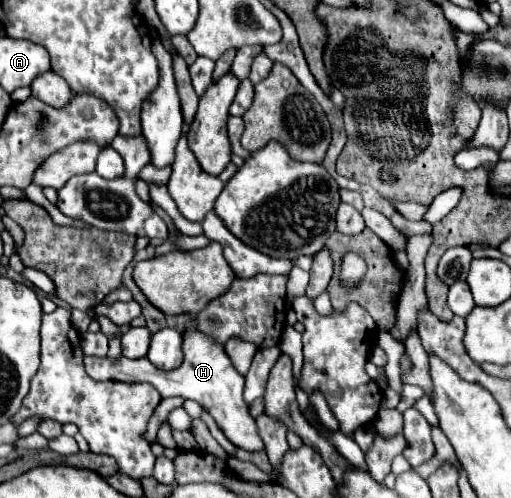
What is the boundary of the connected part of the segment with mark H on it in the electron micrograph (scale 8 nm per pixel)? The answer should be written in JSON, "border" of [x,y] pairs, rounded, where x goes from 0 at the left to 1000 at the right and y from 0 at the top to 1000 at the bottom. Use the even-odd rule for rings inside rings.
{"border":[[[370,641],[358,665],[358,729],[339,745],[319,745],[305,739],[288,717],[276,721],[249,721],[237,717],[233,725],[213,725],[209,717],[166,717],[162,721],[170,753],[186,765],[245,765],[245,769],[295,769],[315,797],[358,797],[378,801],[397,821],[405,821],[425,853],[436,861],[444,882],[460,890],[460,898],[479,906],[507,906],[515,902],[515,886],[503,869],[499,841],[487,833],[487,817],[476,805],[476,753],[456,737],[444,705],[432,689],[425,689],[413,673],[386,661],[386,645]]]}

